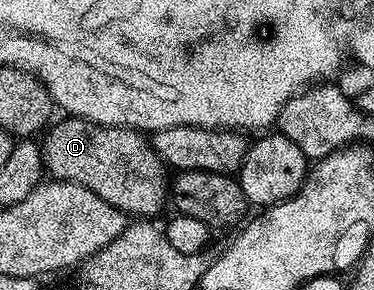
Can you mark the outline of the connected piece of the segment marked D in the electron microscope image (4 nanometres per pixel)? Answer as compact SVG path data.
M64 117L64 120L59 123L59 121L53 122L51 126L43 132L42 140L39 144L40 157L44 162L44 170L53 180L60 180L62 182L72 182L74 185L85 186L86 189L93 190L98 197L102 197L102 200L108 201L110 205L116 206L117 209L123 211L128 217L156 217L160 210L163 209L164 203L166 207L166 200L170 195L170 179L166 174L164 176L164 171L166 172L166 164L157 157L152 149L151 142L141 132L132 130L131 127L98 127L96 124L86 121L85 119L78 119L75 117Z

